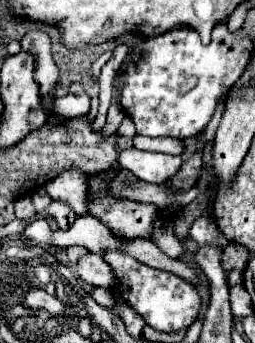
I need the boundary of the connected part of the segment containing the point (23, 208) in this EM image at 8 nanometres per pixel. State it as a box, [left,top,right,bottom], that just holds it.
[16,195,36,219]

